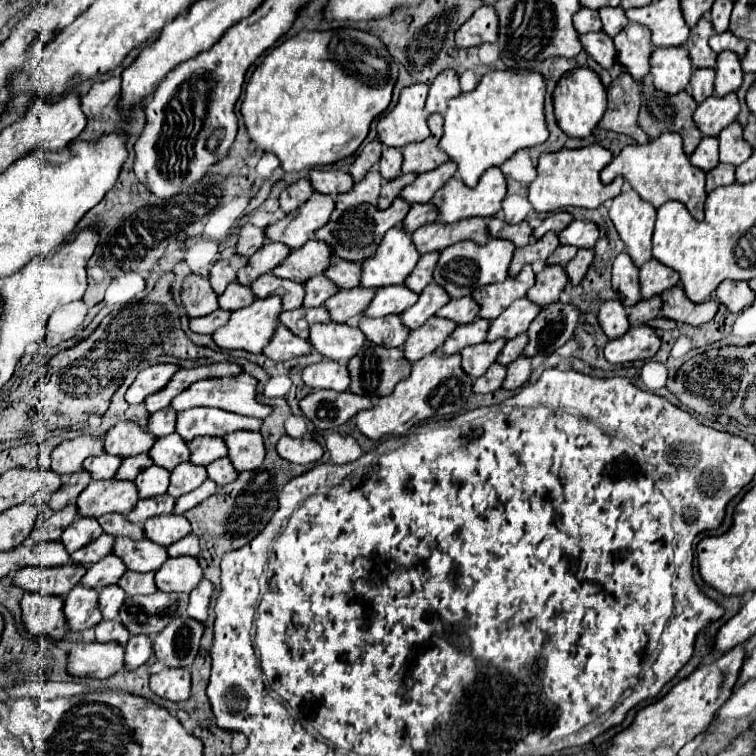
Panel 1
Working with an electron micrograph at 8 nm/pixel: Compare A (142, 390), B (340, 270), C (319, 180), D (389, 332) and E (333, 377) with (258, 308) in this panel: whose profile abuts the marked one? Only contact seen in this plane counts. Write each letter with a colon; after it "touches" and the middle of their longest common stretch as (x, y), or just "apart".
A: apart
B: apart
C: apart
D: apart
E: apart

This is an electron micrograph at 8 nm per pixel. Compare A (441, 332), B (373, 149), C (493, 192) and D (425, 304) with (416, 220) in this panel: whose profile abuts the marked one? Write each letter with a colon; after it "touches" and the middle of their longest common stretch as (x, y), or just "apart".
A: apart
B: apart
C: touches (436, 209)
D: apart

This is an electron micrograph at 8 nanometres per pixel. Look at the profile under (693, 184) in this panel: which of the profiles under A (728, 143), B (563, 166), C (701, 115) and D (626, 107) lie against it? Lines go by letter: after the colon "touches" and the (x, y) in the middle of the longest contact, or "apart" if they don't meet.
A: apart
B: touches (614, 178)
C: apart
D: touches (643, 143)

